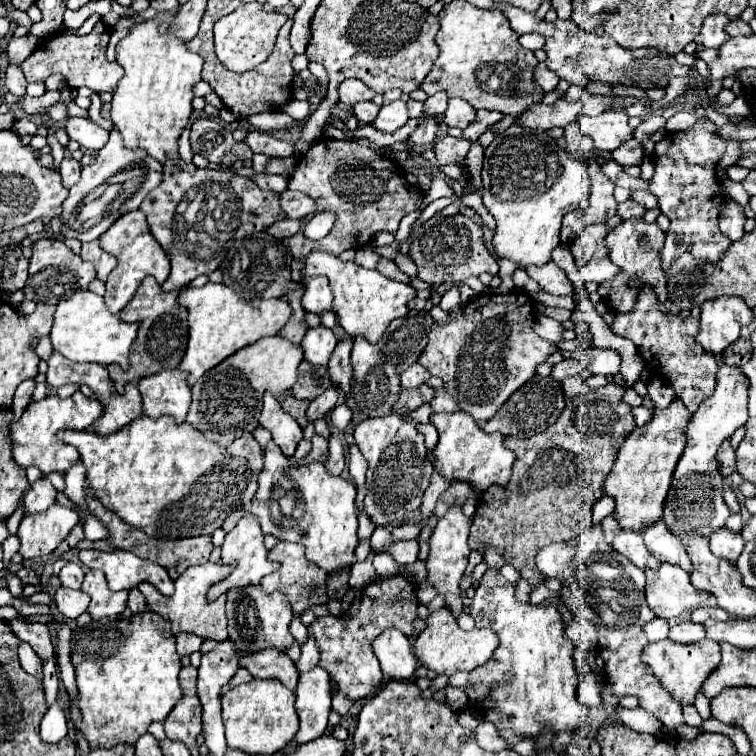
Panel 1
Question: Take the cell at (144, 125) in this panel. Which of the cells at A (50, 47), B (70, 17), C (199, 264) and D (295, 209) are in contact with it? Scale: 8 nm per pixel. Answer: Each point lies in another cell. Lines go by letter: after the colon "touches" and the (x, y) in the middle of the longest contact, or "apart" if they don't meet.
A: touches (121, 76)
B: apart
C: touches (171, 159)
D: apart

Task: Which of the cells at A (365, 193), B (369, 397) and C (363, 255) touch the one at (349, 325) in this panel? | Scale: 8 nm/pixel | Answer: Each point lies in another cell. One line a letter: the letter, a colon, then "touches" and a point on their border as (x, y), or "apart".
A: touches (321, 251)
B: touches (383, 332)
C: touches (363, 267)

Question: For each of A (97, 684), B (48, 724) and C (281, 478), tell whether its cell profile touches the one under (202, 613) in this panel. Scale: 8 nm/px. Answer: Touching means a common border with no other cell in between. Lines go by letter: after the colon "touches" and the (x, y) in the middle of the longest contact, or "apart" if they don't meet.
A: touches (164, 620)
B: apart
C: apart

